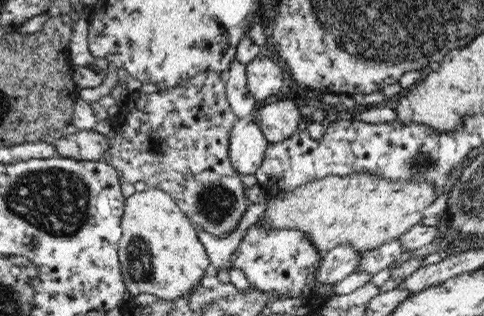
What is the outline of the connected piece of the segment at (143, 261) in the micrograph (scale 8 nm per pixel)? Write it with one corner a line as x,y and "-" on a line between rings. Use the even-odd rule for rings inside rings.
153,187
146,188
142,192
135,191
125,199
123,208
118,260
127,292
133,298
146,293
165,300
175,300
190,294
201,278
211,272
211,265
204,245
198,240
198,234
188,216
179,209
171,195

